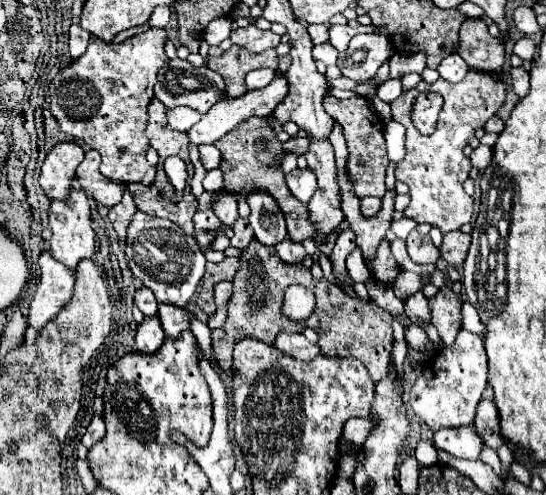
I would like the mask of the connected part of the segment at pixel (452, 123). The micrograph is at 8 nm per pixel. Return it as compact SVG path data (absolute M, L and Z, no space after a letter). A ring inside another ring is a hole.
M469 70L467 76L457 84L449 84L443 78L439 78L431 86L425 82L419 82L417 88L403 92L391 104L393 120L401 122L407 128L405 158L397 164L397 170L395 170L397 180L409 186L411 202L403 210L405 218L415 220L417 224L427 222L431 226L437 226L443 234L451 230L459 230L463 224L471 222L473 198L467 196L461 186L469 178L471 162L463 154L463 148L475 136L475 128L483 126L501 108L503 100L505 100L505 82L499 76ZM421 92L437 92L443 96L443 108L437 120L437 130L431 136L423 136L413 126L413 120L411 120L413 102Z

